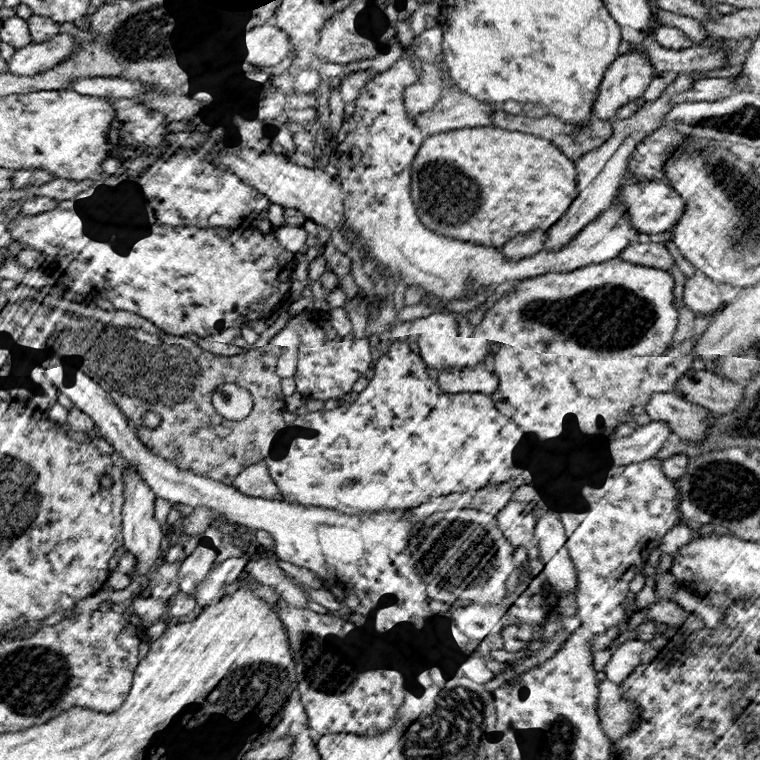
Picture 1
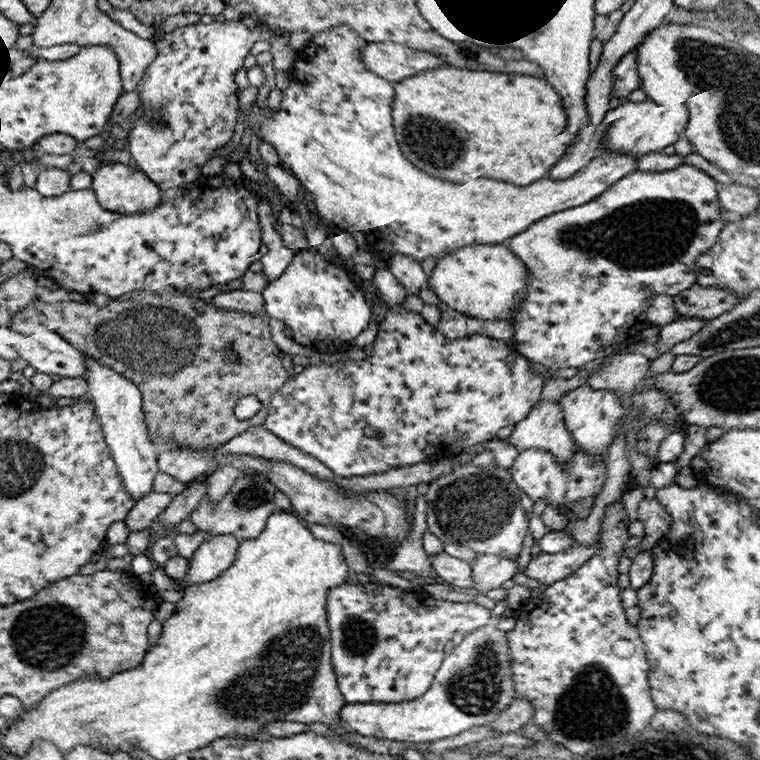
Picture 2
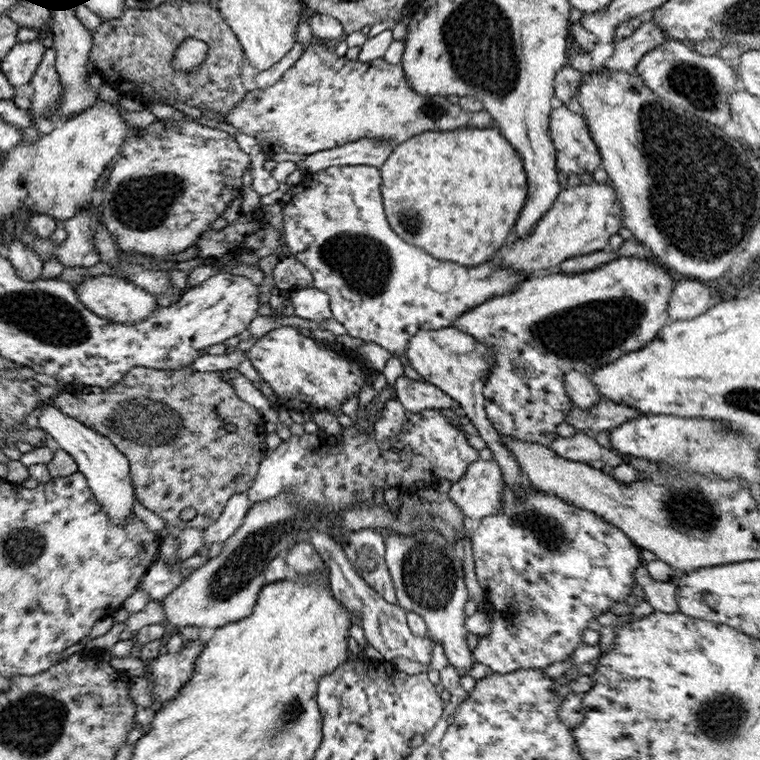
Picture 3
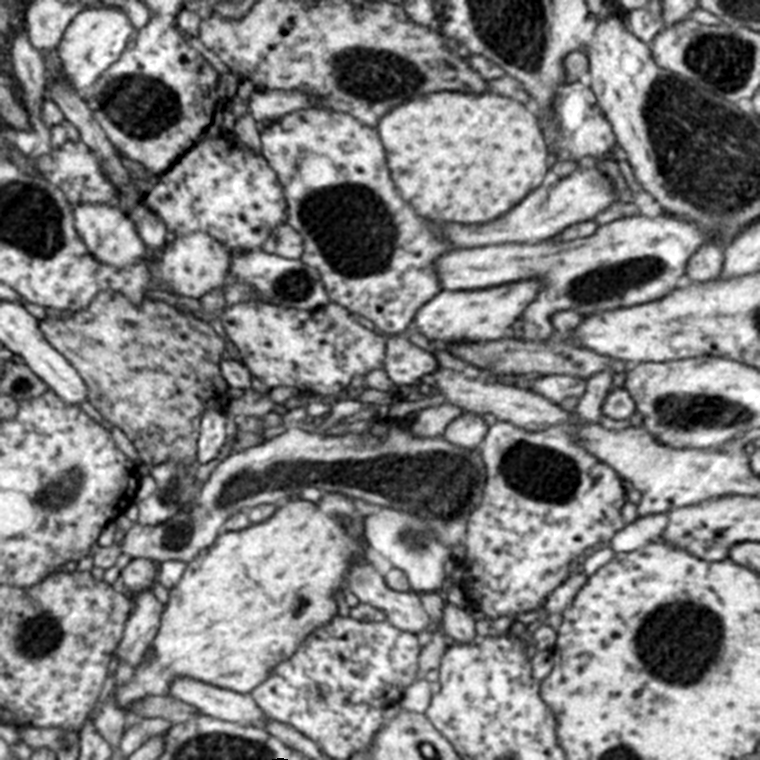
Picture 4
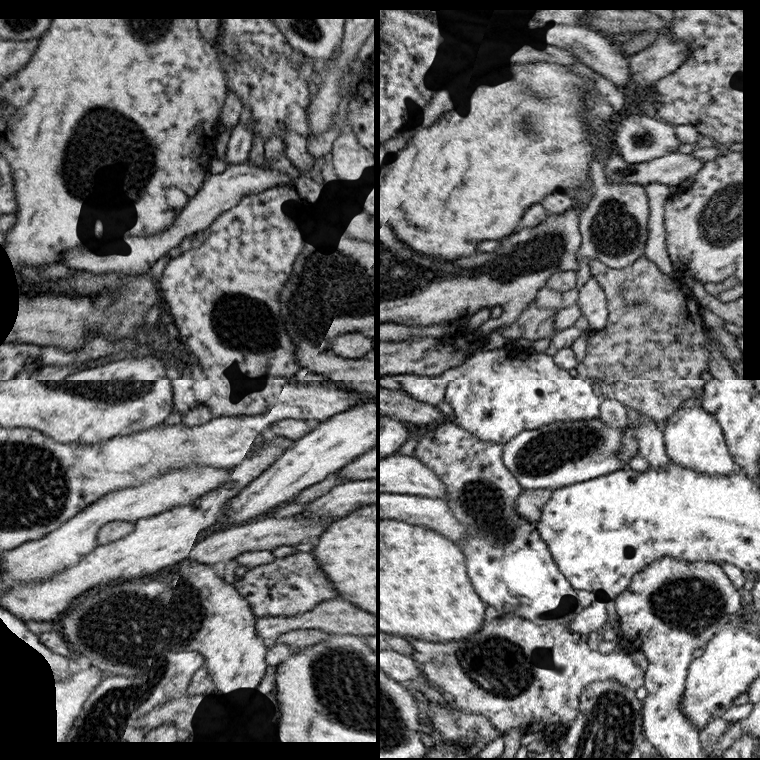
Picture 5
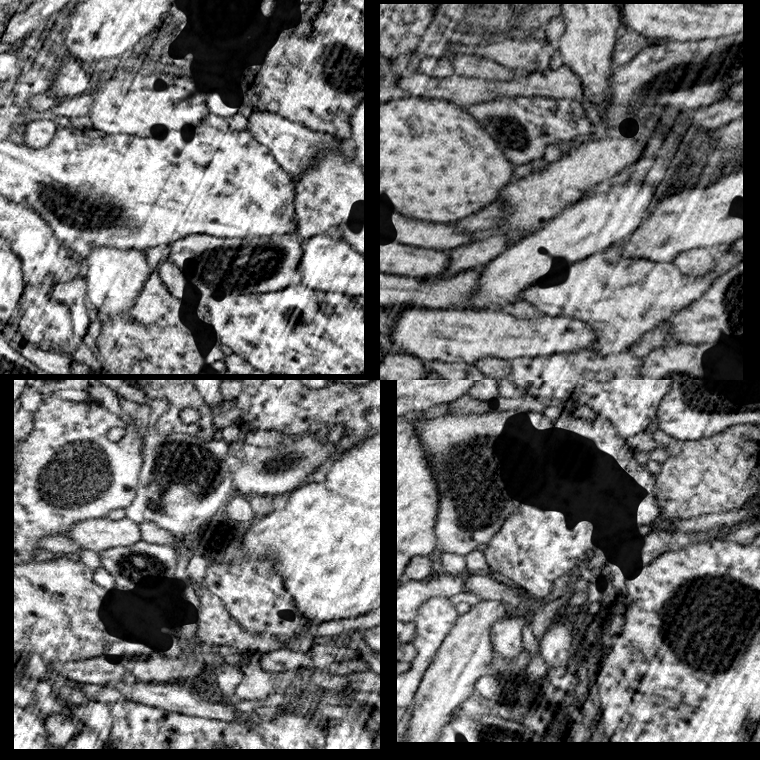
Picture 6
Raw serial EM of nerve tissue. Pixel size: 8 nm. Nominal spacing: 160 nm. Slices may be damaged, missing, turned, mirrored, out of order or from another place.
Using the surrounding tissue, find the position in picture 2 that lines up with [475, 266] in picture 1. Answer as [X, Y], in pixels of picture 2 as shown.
[504, 204]

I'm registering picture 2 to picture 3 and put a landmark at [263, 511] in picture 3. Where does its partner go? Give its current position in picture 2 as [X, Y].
[274, 444]

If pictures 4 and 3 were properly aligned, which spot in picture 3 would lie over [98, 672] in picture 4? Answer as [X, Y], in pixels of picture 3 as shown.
[115, 749]

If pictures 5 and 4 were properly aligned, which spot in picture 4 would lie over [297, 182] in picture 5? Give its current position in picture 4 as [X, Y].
[468, 609]

